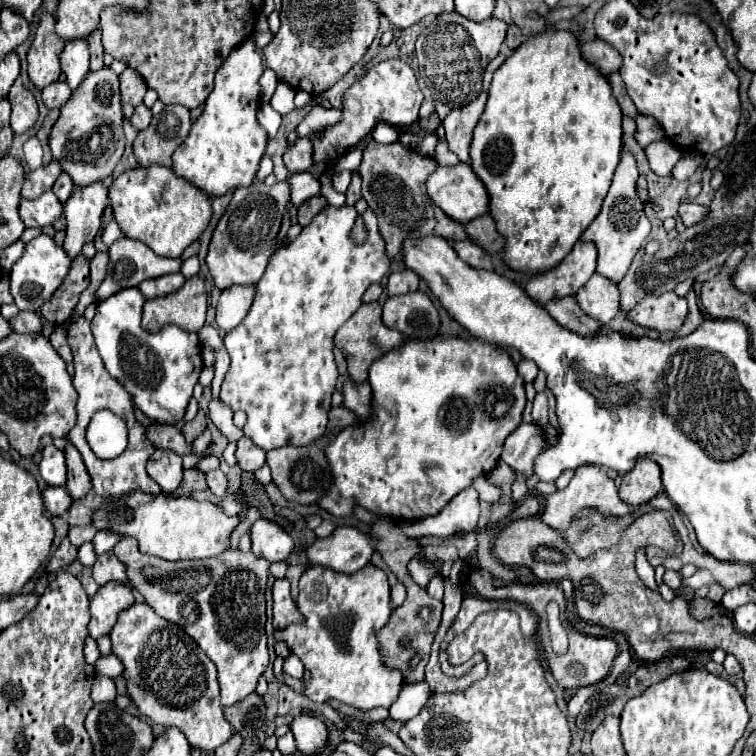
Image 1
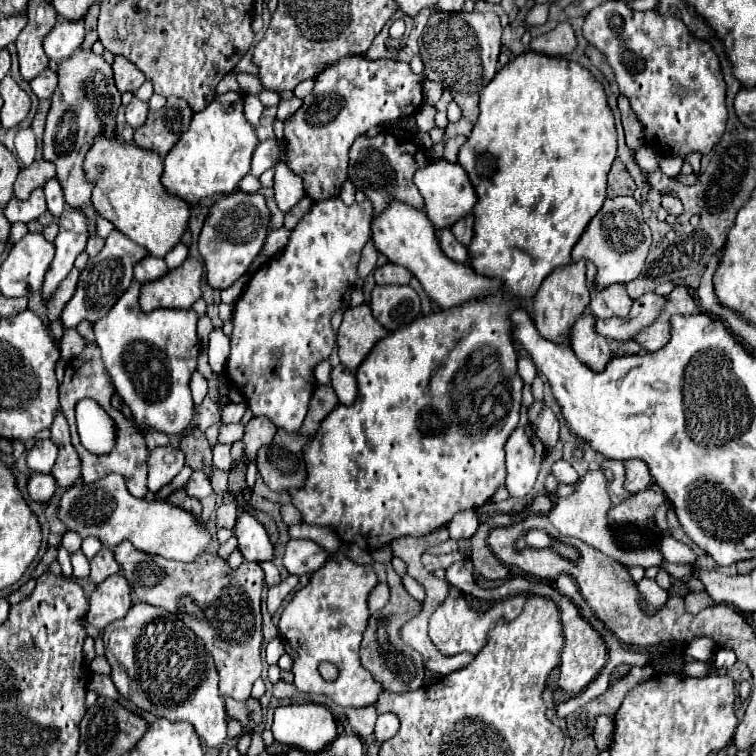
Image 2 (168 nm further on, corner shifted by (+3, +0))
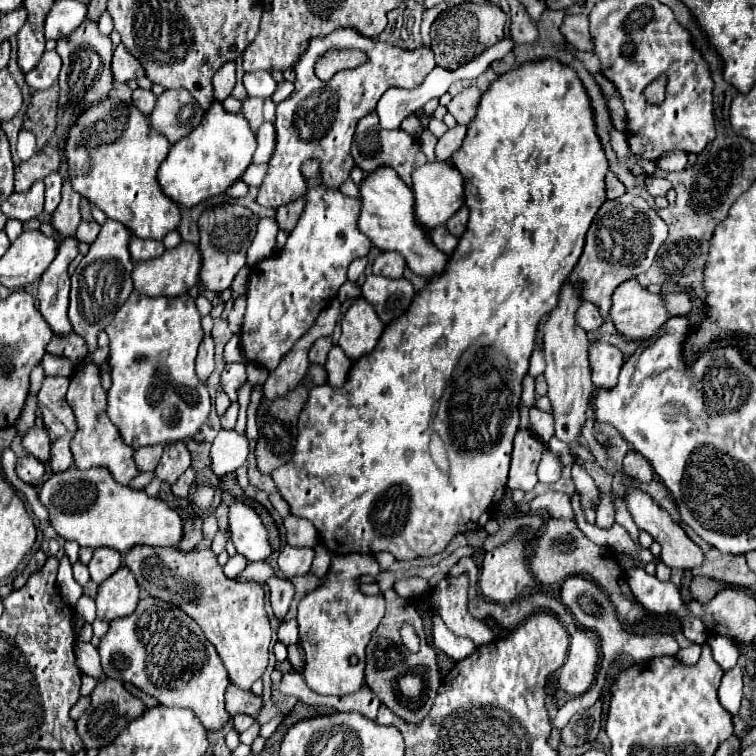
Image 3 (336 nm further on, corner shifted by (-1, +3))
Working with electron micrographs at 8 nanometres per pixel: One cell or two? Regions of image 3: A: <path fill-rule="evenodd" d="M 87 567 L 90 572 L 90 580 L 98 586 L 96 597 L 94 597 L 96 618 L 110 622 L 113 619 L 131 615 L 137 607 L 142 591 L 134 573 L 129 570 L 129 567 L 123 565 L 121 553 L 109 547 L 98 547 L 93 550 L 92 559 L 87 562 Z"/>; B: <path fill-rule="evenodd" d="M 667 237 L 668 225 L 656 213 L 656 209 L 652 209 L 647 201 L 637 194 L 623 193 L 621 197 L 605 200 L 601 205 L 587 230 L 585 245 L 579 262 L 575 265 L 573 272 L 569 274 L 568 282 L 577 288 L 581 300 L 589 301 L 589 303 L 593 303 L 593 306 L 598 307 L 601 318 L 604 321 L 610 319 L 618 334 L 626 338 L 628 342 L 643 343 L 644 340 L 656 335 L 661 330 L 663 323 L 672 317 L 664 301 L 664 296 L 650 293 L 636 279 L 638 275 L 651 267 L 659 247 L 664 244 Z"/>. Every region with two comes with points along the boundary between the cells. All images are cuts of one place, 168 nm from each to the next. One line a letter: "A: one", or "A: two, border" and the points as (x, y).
A: two, border (122, 565), (109, 576), (97, 585)
B: two, border (635, 278), (632, 277), (625, 280), (612, 293), (609, 318)

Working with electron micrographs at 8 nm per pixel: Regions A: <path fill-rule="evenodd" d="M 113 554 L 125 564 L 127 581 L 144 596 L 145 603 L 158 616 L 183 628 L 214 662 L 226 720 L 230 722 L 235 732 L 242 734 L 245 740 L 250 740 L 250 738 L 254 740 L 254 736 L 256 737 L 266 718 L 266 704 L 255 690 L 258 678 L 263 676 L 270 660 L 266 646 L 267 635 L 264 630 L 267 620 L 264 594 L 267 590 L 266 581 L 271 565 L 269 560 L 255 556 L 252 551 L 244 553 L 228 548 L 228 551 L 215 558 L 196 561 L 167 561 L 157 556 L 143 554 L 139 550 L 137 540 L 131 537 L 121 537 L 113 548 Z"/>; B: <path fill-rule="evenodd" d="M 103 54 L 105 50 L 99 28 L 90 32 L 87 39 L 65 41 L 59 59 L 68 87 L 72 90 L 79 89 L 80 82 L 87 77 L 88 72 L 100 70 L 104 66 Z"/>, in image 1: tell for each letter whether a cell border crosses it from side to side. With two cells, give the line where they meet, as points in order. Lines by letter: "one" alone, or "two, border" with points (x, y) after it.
A: two, border (254, 692), (252, 691), (236, 703), (223, 707)
B: two, border (87, 39), (89, 55), (90, 71)

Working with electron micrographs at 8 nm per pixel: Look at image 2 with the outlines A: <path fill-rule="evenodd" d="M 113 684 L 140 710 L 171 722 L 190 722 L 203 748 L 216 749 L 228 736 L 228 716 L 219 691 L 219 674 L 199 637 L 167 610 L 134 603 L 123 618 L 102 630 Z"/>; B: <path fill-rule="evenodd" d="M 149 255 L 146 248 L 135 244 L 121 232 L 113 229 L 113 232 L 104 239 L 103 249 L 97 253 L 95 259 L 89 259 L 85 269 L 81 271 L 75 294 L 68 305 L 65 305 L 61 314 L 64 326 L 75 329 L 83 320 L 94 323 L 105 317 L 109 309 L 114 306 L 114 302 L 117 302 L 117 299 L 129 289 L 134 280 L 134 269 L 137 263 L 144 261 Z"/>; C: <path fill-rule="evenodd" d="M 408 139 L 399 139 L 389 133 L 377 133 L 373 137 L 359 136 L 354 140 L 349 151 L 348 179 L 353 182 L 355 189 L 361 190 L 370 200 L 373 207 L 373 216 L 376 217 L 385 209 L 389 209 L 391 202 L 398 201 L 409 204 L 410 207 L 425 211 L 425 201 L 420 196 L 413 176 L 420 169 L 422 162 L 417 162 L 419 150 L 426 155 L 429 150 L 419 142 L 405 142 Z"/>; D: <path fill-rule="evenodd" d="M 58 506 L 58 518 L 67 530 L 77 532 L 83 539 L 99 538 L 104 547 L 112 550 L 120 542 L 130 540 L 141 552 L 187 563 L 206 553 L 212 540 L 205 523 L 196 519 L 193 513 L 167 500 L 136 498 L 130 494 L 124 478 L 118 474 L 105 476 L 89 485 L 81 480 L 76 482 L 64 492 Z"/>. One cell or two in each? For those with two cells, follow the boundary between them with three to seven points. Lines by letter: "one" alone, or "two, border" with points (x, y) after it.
A: one
B: one
C: one
D: one

